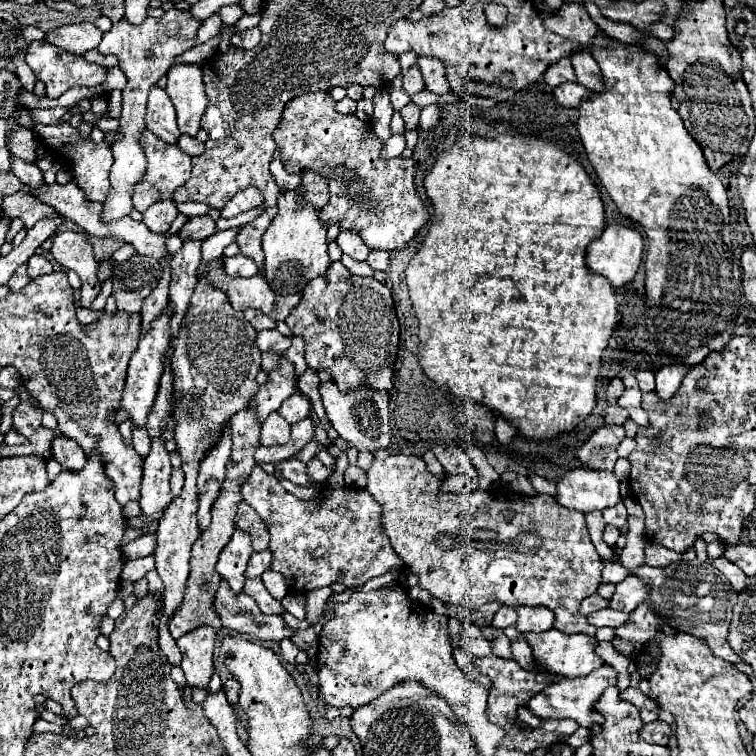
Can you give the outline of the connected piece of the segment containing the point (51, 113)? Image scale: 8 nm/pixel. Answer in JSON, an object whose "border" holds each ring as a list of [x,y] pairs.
{"border":[[[28,109],[32,111],[32,119],[34,123],[42,123],[42,125],[52,125],[52,123],[58,123],[62,119],[62,115],[66,113],[66,109]]]}

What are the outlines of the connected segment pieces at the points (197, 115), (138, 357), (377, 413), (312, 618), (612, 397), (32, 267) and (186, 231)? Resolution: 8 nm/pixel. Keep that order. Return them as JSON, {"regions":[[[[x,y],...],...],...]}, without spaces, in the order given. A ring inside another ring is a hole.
{"regions":[[[[174,61],[174,65],[168,71],[166,93],[170,95],[176,107],[180,131],[190,137],[196,137],[200,129],[200,119],[208,105],[202,69],[192,63]]],[[[168,307],[164,313],[160,313],[160,317],[156,317],[156,323],[152,325],[152,329],[148,333],[144,333],[140,337],[140,345],[136,349],[136,353],[130,359],[128,365],[128,377],[126,377],[126,387],[124,387],[124,395],[122,395],[122,407],[128,411],[132,425],[136,427],[144,427],[146,425],[146,415],[152,409],[152,403],[156,399],[156,391],[160,387],[160,371],[164,371],[164,351],[168,349],[172,333],[168,331]]],[[[332,381],[320,383],[320,395],[322,395],[322,403],[324,403],[330,425],[338,431],[342,439],[348,441],[350,447],[356,447],[358,451],[386,449],[386,445],[392,439],[388,395],[380,391],[372,391],[372,387],[354,387],[352,391],[342,393]]],[[[330,587],[306,593],[306,621],[310,625],[316,625],[324,617],[324,605],[326,605],[326,601],[330,597],[332,597],[332,589]]],[[[614,377],[610,383],[608,383],[608,389],[606,389],[606,395],[608,395],[608,401],[616,401],[624,391],[624,383],[620,377]]],[[[32,255],[30,257],[30,261],[28,261],[28,275],[30,275],[30,279],[38,279],[40,275],[48,275],[52,271],[54,269],[52,269],[52,265],[50,265],[50,261],[46,257],[42,257],[42,255]]],[[[190,217],[190,221],[180,229],[180,237],[192,237],[192,239],[208,239],[216,233],[216,221],[210,217]]]]}

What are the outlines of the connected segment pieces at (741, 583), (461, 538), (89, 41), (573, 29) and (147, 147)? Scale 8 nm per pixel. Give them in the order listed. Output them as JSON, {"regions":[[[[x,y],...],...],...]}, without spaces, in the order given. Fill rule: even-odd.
{"regions":[[[[720,555],[718,559],[714,559],[712,565],[726,575],[726,579],[734,587],[734,591],[744,591],[744,587],[746,587],[746,575],[742,573],[742,569],[738,565],[734,565],[732,561],[728,561],[724,555]]],[[[390,455],[386,459],[376,459],[370,469],[368,469],[368,485],[366,485],[366,491],[374,495],[374,499],[382,505],[382,527],[384,527],[384,533],[390,537],[390,543],[394,547],[394,551],[400,555],[400,559],[404,561],[404,565],[412,571],[412,573],[418,573],[420,577],[420,587],[430,591],[432,597],[438,597],[442,599],[446,605],[468,605],[468,607],[480,607],[484,603],[492,603],[492,601],[498,601],[502,605],[510,605],[510,607],[516,607],[516,605],[532,605],[532,607],[548,607],[554,611],[556,615],[556,623],[554,627],[566,635],[574,635],[574,633],[584,633],[584,635],[590,635],[594,637],[596,633],[596,627],[590,625],[586,621],[584,615],[580,615],[580,603],[584,597],[588,595],[594,595],[598,591],[598,585],[600,585],[600,573],[602,573],[602,561],[600,561],[600,555],[596,553],[592,541],[590,541],[590,535],[588,535],[588,529],[586,529],[586,521],[584,521],[584,513],[580,511],[574,511],[574,509],[564,509],[562,505],[558,505],[558,501],[550,495],[536,495],[536,497],[526,497],[526,495],[508,495],[508,499],[496,499],[494,493],[488,493],[488,491],[472,491],[472,493],[458,493],[458,495],[452,495],[452,493],[444,493],[444,495],[438,495],[438,489],[442,485],[442,479],[434,477],[428,469],[426,469],[426,463],[420,459],[420,457],[414,457],[414,455]]],[[[78,23],[78,25],[62,25],[56,31],[48,33],[48,43],[68,51],[84,55],[90,49],[96,49],[102,39],[102,31],[94,23]]],[[[564,3],[560,7],[560,13],[542,19],[544,27],[548,27],[550,31],[566,39],[578,39],[584,45],[590,43],[600,33],[600,27],[590,19],[590,15],[580,3]]],[[[144,131],[142,135],[142,147],[146,151],[146,157],[148,157],[148,171],[146,171],[146,177],[142,183],[136,185],[134,189],[134,209],[144,213],[152,203],[160,201],[160,199],[168,199],[172,197],[172,193],[184,183],[188,181],[190,177],[190,157],[178,147],[178,145],[168,145],[168,143],[162,143],[156,135],[150,135],[150,131]]]]}

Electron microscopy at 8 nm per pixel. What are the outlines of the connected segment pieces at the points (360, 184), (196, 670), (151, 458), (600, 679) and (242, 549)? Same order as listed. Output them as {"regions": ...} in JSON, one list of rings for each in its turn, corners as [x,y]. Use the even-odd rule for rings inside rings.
{"regions":[[[[304,93],[286,103],[282,121],[274,131],[274,141],[280,147],[280,159],[288,173],[314,169],[328,179],[330,203],[320,211],[320,219],[326,225],[342,223],[342,229],[358,233],[370,249],[394,251],[406,245],[406,239],[402,239],[402,223],[404,219],[408,221],[408,201],[414,201],[414,161],[404,157],[382,161],[382,141],[374,133],[370,121],[360,121],[356,115],[340,115],[334,109],[334,99],[330,93]]],[[[200,627],[182,635],[178,647],[182,651],[182,671],[186,685],[192,689],[206,689],[214,673],[214,643],[216,633],[212,627]]],[[[152,441],[152,449],[144,459],[144,481],[142,481],[142,497],[140,509],[148,519],[162,519],[166,507],[172,503],[174,495],[170,491],[170,455],[164,449],[164,441]]],[[[602,665],[590,675],[584,675],[580,679],[570,679],[570,681],[554,681],[548,685],[542,693],[534,695],[528,703],[528,709],[542,719],[574,719],[580,727],[592,727],[596,723],[604,723],[604,717],[596,711],[596,701],[604,693],[606,687],[616,685],[616,671],[610,665]]],[[[236,529],[230,543],[222,549],[220,559],[216,563],[216,571],[220,573],[222,579],[228,581],[228,587],[240,595],[244,587],[244,571],[246,563],[252,555],[252,539],[246,531]]]]}

